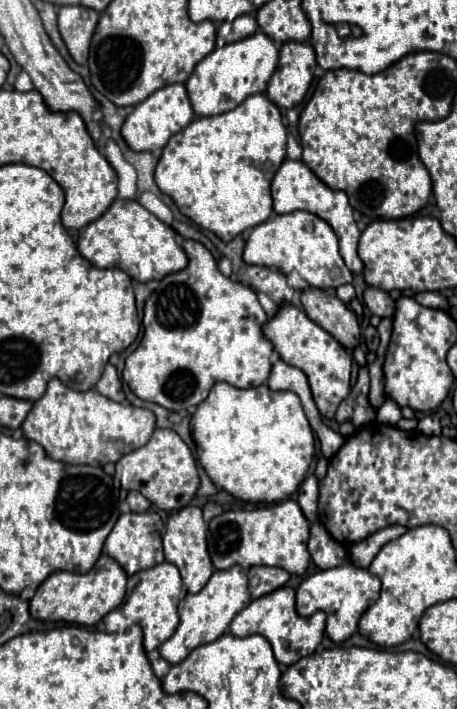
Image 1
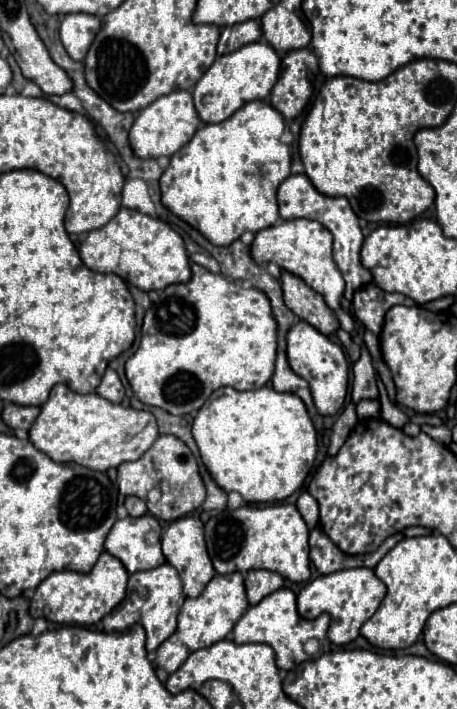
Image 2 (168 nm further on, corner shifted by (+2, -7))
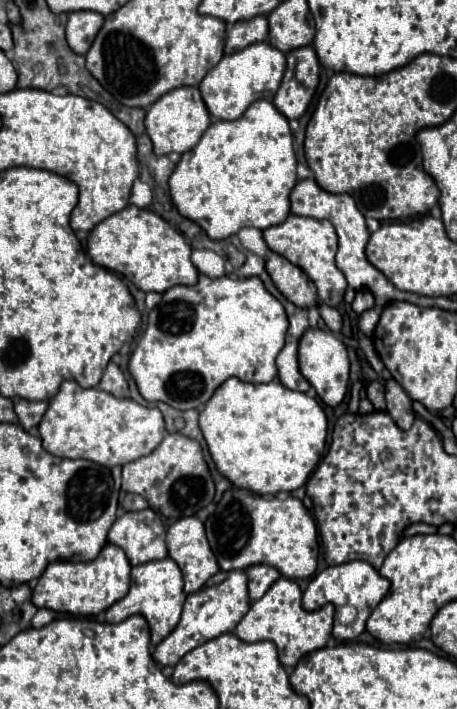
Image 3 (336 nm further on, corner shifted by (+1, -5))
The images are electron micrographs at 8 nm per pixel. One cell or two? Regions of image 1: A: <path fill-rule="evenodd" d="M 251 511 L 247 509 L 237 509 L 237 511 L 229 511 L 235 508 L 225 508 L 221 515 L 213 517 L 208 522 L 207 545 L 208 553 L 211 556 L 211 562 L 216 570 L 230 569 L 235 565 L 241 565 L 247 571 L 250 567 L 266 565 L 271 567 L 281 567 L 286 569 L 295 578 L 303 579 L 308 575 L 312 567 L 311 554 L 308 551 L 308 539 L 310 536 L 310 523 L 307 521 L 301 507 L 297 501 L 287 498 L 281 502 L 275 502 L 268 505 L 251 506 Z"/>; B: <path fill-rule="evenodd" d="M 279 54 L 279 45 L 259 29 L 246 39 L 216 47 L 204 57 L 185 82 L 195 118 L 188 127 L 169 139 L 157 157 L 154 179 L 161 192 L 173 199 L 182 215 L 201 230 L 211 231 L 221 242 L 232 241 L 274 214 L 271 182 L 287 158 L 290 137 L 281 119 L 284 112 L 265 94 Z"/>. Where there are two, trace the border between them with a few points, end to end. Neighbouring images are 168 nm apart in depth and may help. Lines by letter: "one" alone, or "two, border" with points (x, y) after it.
A: one
B: two, border (264, 93), (251, 94), (232, 109), (225, 112), (206, 116), (197, 115), (195, 117)

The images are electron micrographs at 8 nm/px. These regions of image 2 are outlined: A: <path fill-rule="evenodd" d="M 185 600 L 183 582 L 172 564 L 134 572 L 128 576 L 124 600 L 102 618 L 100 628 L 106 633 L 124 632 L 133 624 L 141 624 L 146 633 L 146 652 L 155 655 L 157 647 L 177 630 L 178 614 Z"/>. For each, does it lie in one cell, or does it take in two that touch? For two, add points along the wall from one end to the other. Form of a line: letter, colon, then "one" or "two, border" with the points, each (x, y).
A: one

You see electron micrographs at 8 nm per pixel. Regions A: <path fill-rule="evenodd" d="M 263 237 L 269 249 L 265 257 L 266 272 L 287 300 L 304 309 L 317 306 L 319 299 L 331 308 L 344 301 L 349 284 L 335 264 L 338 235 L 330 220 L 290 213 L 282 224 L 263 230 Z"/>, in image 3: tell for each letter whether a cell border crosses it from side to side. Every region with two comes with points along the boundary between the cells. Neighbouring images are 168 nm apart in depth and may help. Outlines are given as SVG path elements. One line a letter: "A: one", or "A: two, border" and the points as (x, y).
A: two, border (269, 251), (275, 251), (297, 265), (316, 288), (318, 299)

